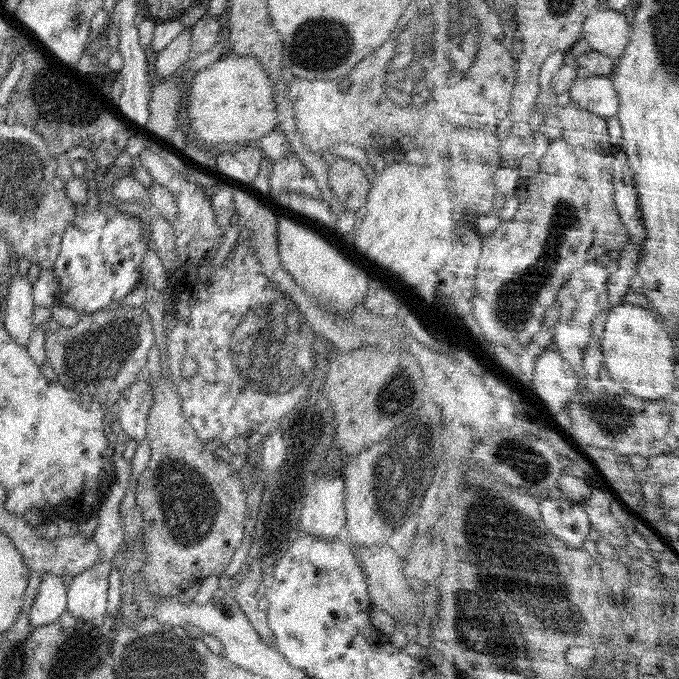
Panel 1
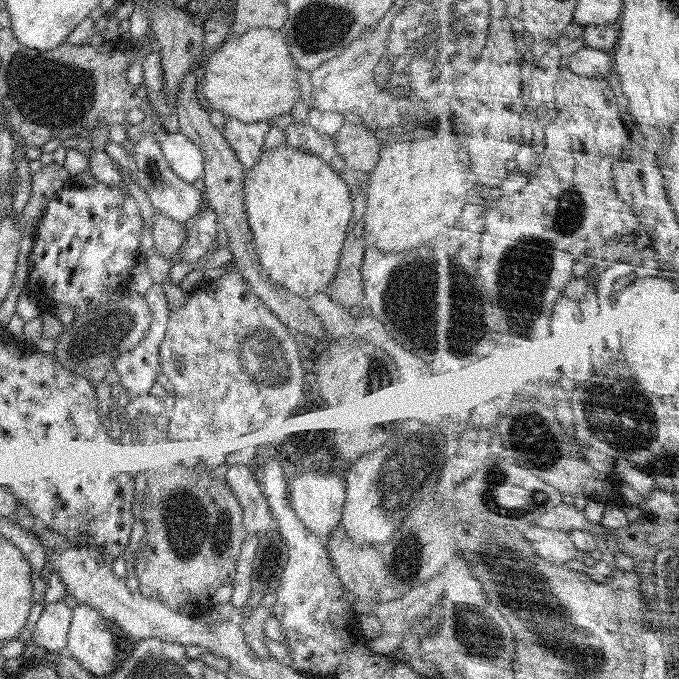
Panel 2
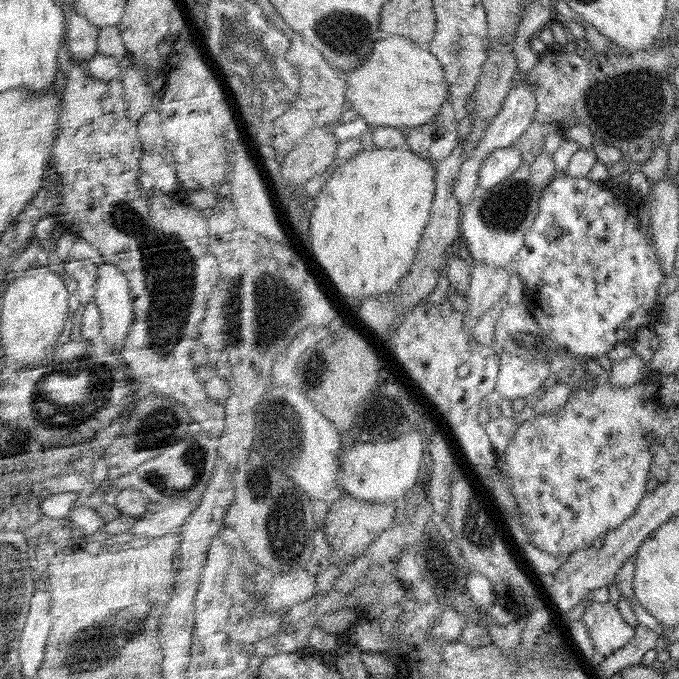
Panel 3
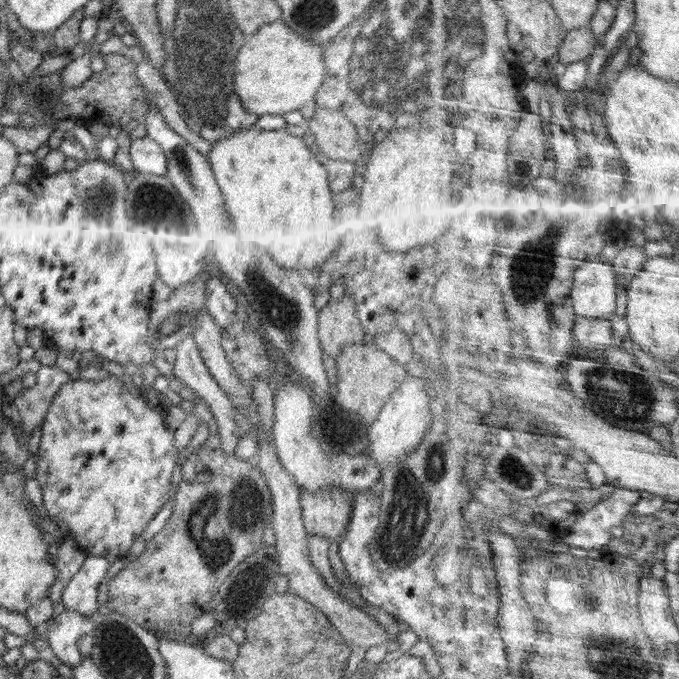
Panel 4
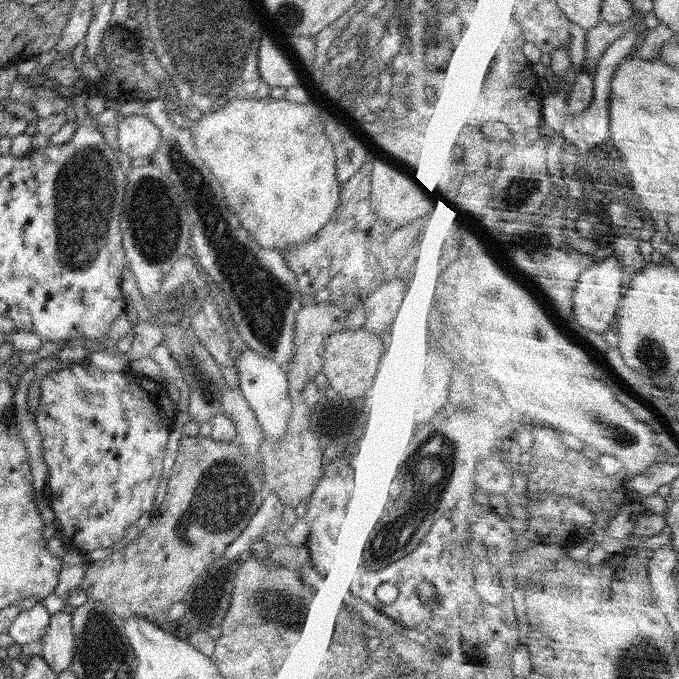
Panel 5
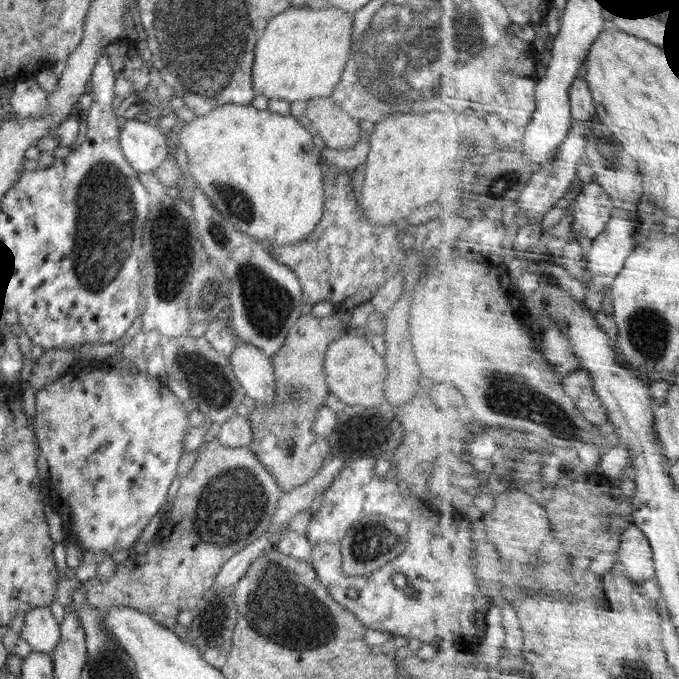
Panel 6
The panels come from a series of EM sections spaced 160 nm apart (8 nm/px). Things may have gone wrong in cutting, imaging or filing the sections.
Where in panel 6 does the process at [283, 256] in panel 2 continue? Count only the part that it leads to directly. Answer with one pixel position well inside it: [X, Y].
[260, 169]

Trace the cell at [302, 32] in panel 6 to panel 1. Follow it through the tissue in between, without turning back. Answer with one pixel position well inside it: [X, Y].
[231, 100]

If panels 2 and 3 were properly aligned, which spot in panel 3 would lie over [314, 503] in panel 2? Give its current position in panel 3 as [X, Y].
[381, 486]

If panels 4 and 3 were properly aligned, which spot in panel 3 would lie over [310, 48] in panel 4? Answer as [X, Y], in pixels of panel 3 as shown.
[348, 55]

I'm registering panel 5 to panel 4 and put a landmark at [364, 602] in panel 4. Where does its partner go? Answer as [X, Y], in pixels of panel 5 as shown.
[365, 599]

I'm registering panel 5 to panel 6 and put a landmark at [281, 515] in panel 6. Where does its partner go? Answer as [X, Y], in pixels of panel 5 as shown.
[269, 505]

